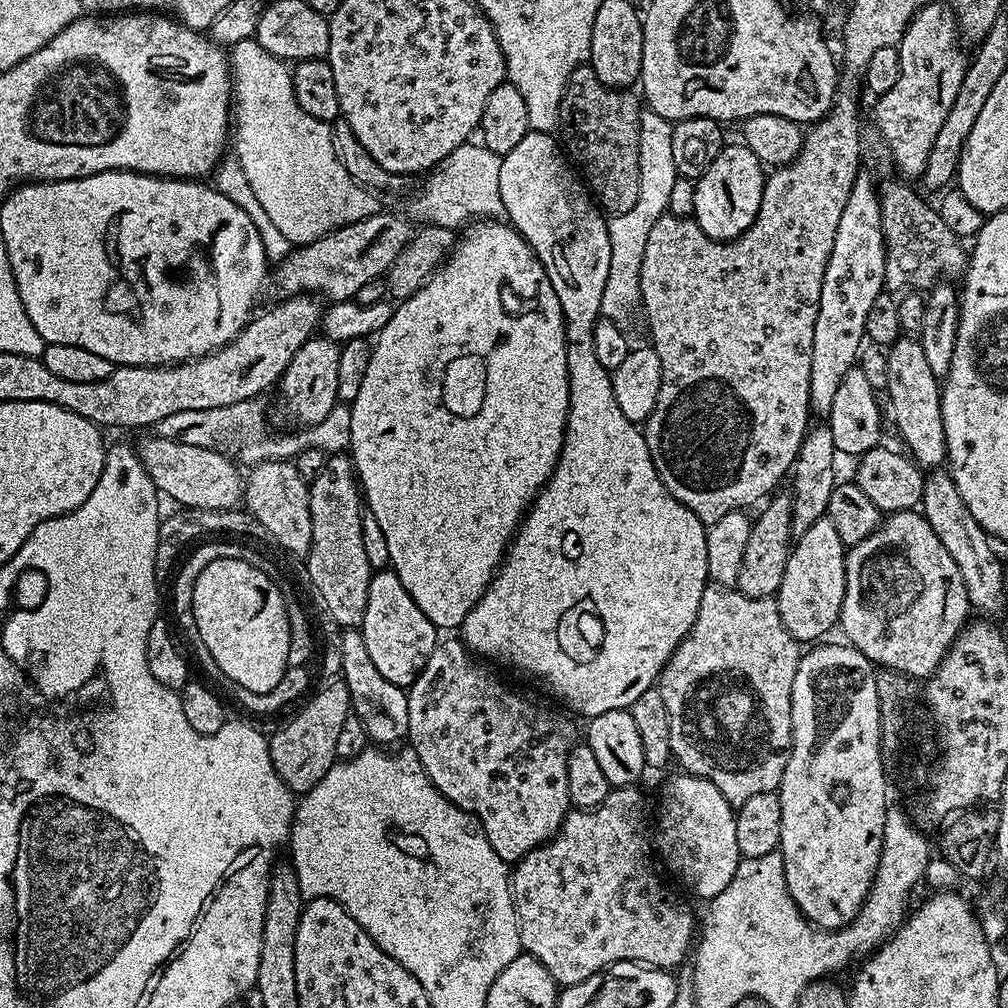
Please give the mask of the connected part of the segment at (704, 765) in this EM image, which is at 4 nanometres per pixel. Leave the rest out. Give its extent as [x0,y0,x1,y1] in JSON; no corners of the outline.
[658,582,801,806]

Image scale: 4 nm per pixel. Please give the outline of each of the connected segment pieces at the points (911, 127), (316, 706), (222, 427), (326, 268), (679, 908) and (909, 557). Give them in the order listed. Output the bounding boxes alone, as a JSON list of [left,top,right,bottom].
[[875,2,970,178],[268,679,352,794],[167,398,352,466],[274,210,414,302],[511,786,698,985],[839,510,970,678]]

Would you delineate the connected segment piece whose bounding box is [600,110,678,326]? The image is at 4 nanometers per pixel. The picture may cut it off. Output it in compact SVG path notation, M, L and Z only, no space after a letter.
M651 110L641 111L638 126L638 202L634 202L626 214L618 214L608 220L610 278L606 278L606 290L602 290L600 315L621 326L627 325L628 315L640 304L640 271L642 254L646 254L646 238L650 238L654 222L668 212L670 190L678 177L673 157L673 125L673 121L662 118L662 114L654 114Z

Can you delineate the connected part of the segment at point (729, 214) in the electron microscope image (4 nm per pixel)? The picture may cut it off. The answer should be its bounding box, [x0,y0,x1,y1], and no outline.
[694,142,765,240]

